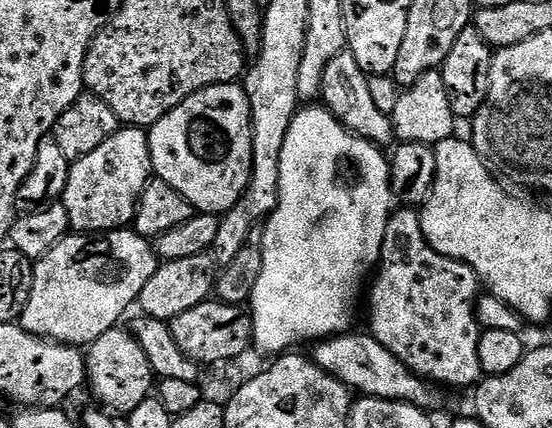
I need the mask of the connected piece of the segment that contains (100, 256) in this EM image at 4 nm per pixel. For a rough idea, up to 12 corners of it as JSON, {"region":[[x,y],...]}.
{"region":[[131,229],[69,233],[32,268],[18,320],[87,348],[158,260]]}

